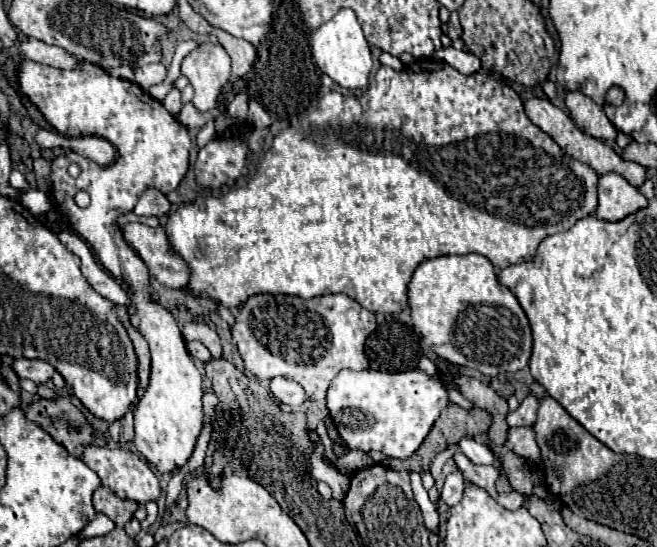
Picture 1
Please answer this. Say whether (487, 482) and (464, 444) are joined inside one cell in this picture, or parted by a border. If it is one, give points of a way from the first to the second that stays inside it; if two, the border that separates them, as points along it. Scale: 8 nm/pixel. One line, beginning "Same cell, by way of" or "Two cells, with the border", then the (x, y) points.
Two cells, with the border (458, 450), (461, 450), (473, 463), (476, 463), (477, 465), (494, 465)

